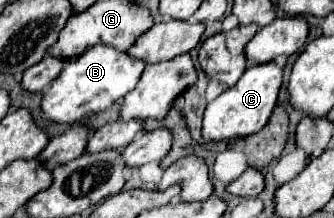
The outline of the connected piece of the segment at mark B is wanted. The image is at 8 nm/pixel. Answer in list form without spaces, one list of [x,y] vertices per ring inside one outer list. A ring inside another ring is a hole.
[[[96,44],[78,58],[72,58],[64,64],[60,76],[42,92],[42,118],[52,124],[74,124],[84,122],[92,114],[98,114],[120,98],[124,98],[138,82],[144,70],[144,62],[128,56],[126,52],[114,50],[106,44]]]

